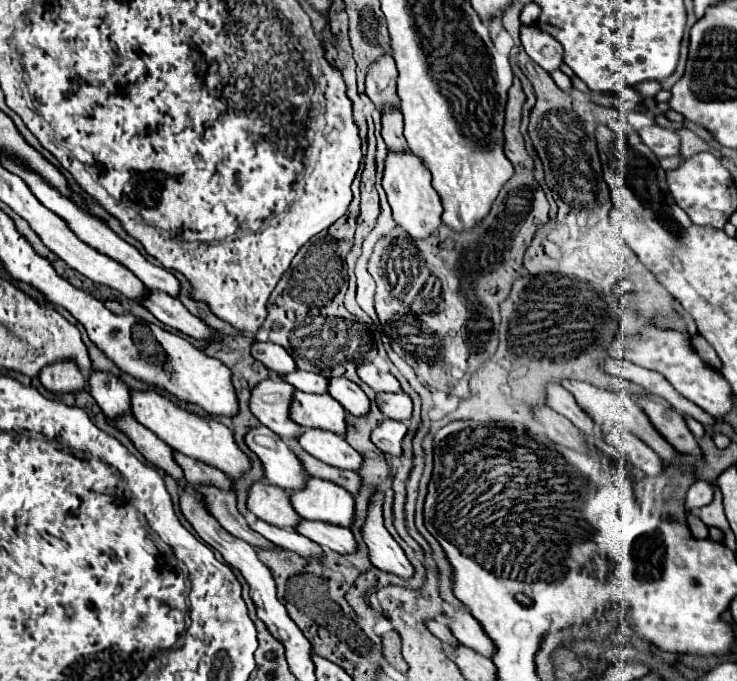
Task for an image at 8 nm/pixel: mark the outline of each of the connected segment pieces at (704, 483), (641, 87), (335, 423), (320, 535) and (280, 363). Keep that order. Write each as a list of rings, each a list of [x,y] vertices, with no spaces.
[[[704,478],[694,480],[694,484],[688,488],[688,494],[686,494],[686,506],[702,508],[702,506],[706,506],[706,498],[708,498],[708,502],[710,502],[710,498],[714,498],[714,486]]]
[[[654,80],[640,82],[640,84],[634,86],[634,90],[640,94],[642,100],[646,100],[646,98],[654,98],[654,96],[660,92],[660,82],[654,82]]]
[[[296,392],[290,408],[290,416],[304,428],[320,428],[344,436],[348,430],[346,416],[348,412],[328,394],[306,394]]]
[[[300,520],[300,524],[296,526],[296,532],[314,540],[322,548],[330,548],[338,554],[352,554],[358,550],[358,542],[354,538],[354,534],[342,526],[334,526],[334,524],[326,524],[326,522],[312,522],[312,520]]]
[[[256,342],[252,346],[252,356],[260,360],[268,370],[274,370],[276,374],[290,374],[296,370],[294,358],[278,344],[272,342]]]

